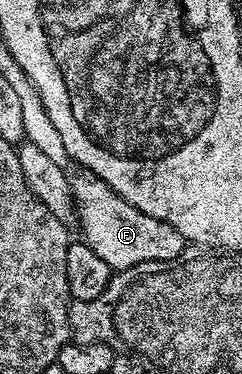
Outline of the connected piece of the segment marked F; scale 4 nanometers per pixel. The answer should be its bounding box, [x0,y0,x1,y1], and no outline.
[73,179,185,270]

